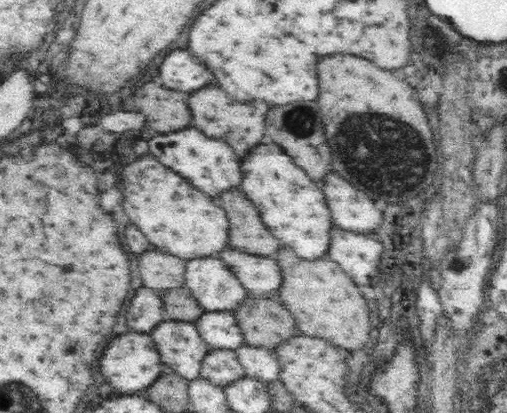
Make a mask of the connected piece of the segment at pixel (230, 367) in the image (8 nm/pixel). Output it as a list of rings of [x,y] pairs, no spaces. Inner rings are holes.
[[[212,350],[206,356],[206,366],[202,366],[200,376],[216,386],[225,387],[246,377],[247,374],[246,369],[238,362],[234,350]]]

